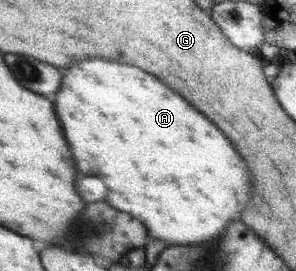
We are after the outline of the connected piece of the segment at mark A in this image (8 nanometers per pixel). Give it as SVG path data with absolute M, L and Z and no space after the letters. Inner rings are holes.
M102 58L80 60L80 62L74 62L66 68L62 68L60 74L62 74L60 86L54 94L56 118L62 126L62 134L66 138L68 148L70 148L70 156L74 160L76 170L80 174L86 174L86 176L98 176L104 182L104 186L106 186L106 196L104 196L106 204L110 204L112 208L141 220L146 227L149 238L162 240L166 243L166 246L190 246L193 244L201 246L200 242L208 242L208 240L214 240L214 236L220 236L222 228L226 226L226 220L238 220L238 212L242 210L242 204L246 204L246 190L248 190L246 166L242 164L240 156L234 152L230 142L222 136L222 132L218 132L218 128L214 128L198 110L194 110L186 102L187 99L182 100L178 94L168 90L162 82L158 82L154 76L146 74L144 70L128 66L128 64L120 64L120 62L114 62L114 60L102 60Z

